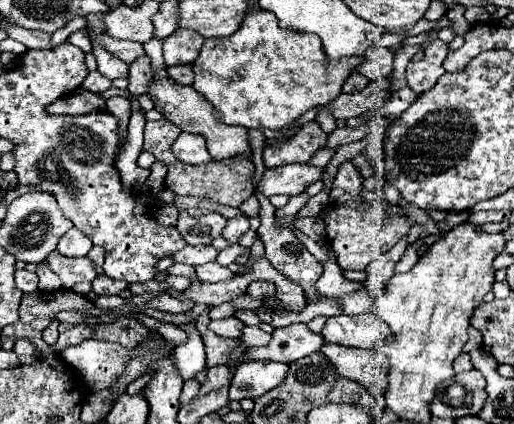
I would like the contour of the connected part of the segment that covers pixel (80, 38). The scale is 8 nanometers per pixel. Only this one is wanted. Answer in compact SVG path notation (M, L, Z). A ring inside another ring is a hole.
M82 29L74 34L72 33L67 41L79 47L85 54L92 52L92 44L86 29L85 31Z

